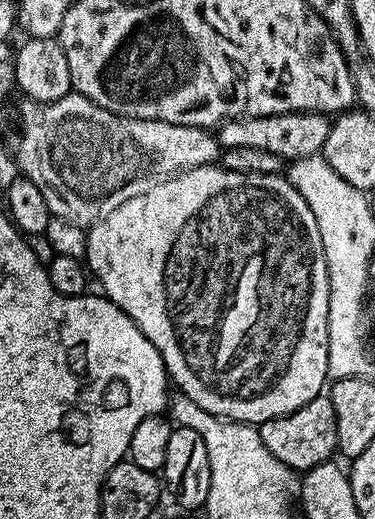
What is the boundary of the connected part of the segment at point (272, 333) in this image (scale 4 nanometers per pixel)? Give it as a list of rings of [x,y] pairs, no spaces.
[[[219,164],[199,166],[184,170],[164,182],[151,186],[146,192],[118,204],[105,218],[87,227],[88,239],[83,261],[91,277],[100,281],[103,297],[122,308],[138,328],[158,348],[164,366],[168,370],[171,385],[186,395],[198,408],[216,418],[230,422],[259,424],[266,420],[292,414],[298,408],[321,397],[320,390],[330,378],[328,368],[328,313],[330,312],[330,280],[326,268],[326,252],[322,248],[322,232],[318,232],[318,220],[310,212],[310,204],[280,174],[243,174],[225,170]]]

